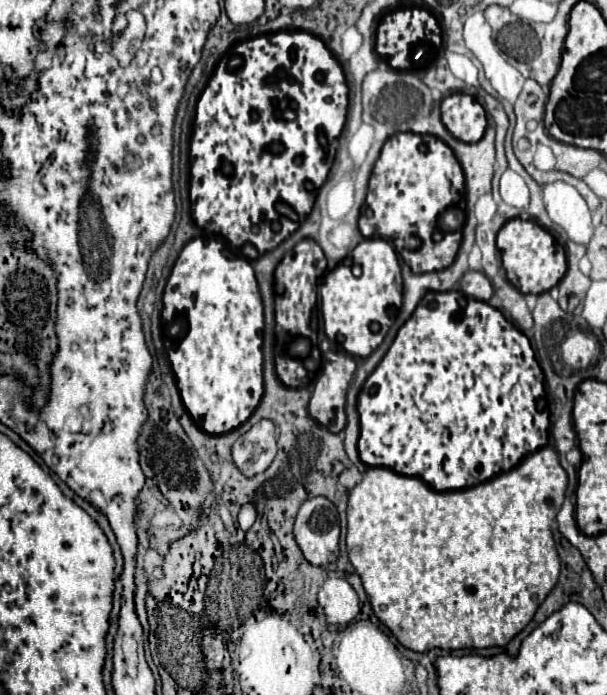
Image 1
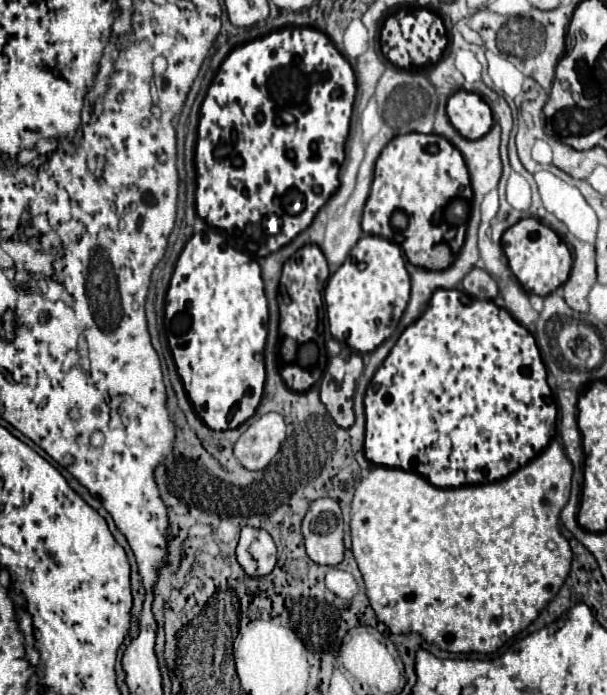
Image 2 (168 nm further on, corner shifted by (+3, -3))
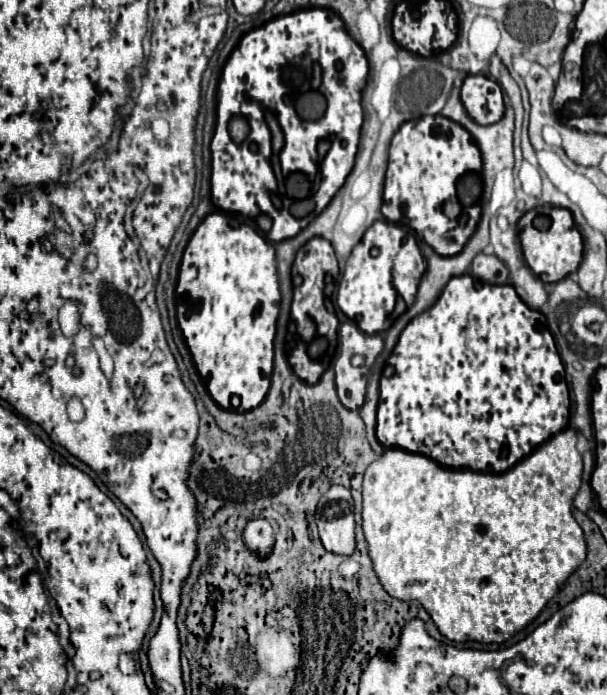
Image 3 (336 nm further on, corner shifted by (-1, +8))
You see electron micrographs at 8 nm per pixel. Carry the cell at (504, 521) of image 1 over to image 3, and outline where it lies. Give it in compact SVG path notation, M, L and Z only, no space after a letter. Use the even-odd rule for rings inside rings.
M564 428L556 436L552 436L548 442L544 442L538 450L528 454L524 460L520 460L514 468L502 474L486 474L486 472L474 472L474 470L452 470L436 464L432 458L422 454L412 454L406 450L386 450L376 462L372 462L364 472L364 484L362 484L362 532L368 544L368 556L374 564L374 572L384 586L384 590L402 602L418 600L424 610L430 614L434 624L438 626L440 634L446 636L452 642L466 642L476 640L482 644L502 642L510 636L514 636L518 630L522 630L528 622L532 622L540 610L548 604L548 600L558 592L558 588L568 580L568 576L586 560L586 542L580 526L576 524L572 516L572 498L576 496L580 488L580 476L582 476L582 456L576 448L576 430Z

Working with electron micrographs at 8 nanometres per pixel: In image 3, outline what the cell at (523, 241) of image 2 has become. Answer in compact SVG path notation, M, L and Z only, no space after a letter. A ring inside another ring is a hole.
M540 206L534 210L528 210L520 220L518 220L518 234L520 234L520 244L522 244L522 254L530 270L546 284L554 284L562 278L566 278L570 272L574 272L582 260L582 236L574 226L572 214L566 208L554 208L554 206ZM538 216L550 218L550 226L546 230L540 230L534 226L534 220Z

